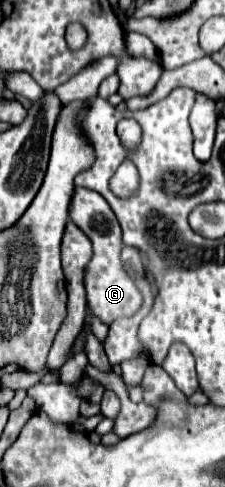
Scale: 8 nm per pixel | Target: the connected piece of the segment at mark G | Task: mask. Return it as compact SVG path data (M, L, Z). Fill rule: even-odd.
M75 188L75 196L71 200L71 220L91 238L93 242L93 258L89 266L85 268L85 290L87 290L87 304L89 310L103 320L105 324L111 324L117 318L131 316L139 310L143 304L143 296L139 294L139 288L135 286L135 280L127 274L123 262L121 262L121 226L115 218L115 212L107 204L107 200L93 190L87 188Z

